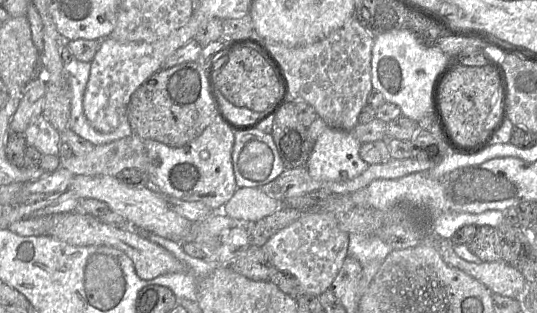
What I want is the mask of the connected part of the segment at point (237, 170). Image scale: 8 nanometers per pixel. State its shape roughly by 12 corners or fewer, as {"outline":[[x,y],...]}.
{"outline":[[235,132],[237,187],[262,187],[285,170],[273,137]]}

